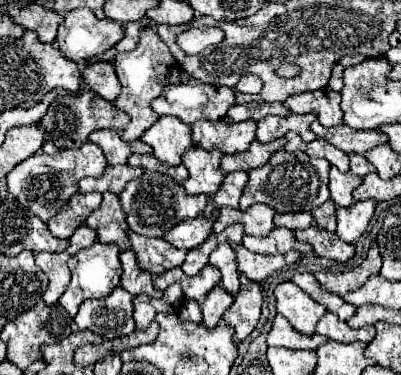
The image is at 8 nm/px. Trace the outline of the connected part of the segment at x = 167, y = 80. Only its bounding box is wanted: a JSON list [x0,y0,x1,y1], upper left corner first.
[114,28,182,142]

